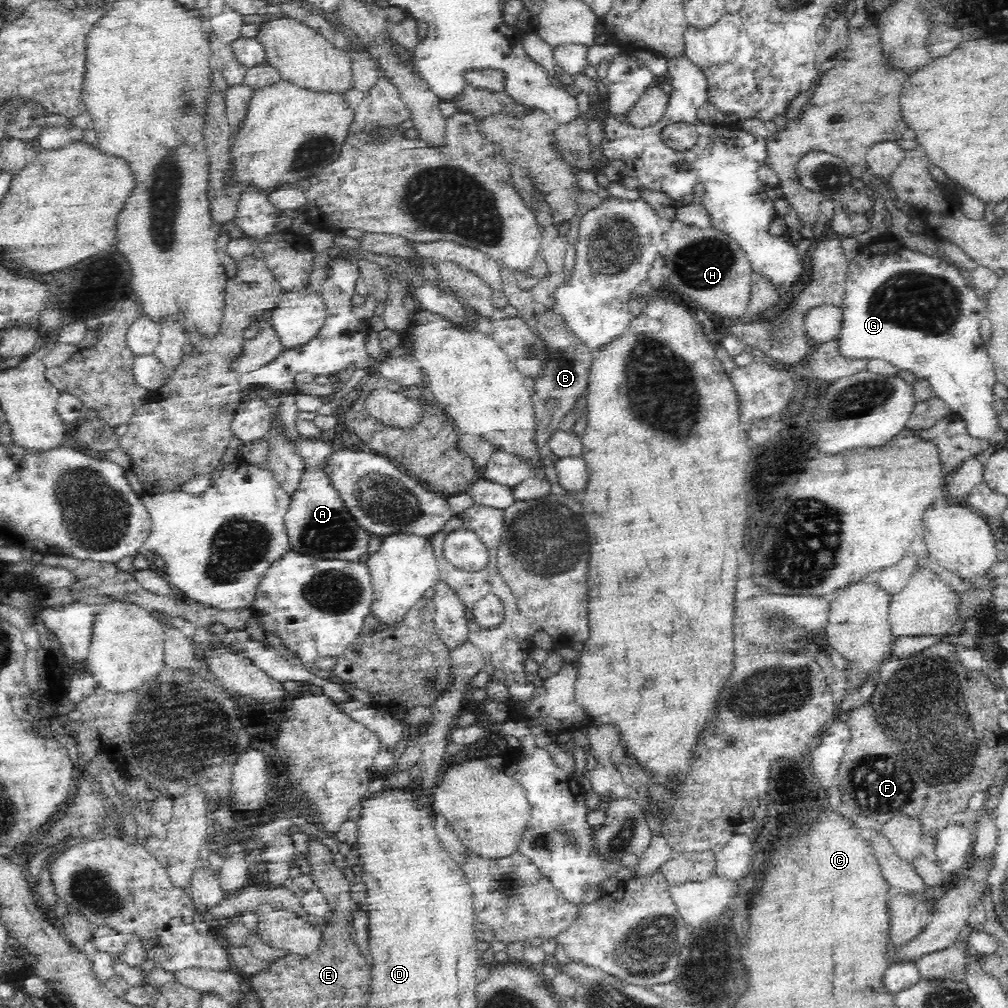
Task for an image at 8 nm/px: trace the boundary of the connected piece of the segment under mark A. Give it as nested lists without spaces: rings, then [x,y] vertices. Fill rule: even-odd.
[[[300,437],[295,443],[296,453],[304,459],[305,470],[296,490],[291,494],[288,512],[284,516],[292,551],[324,560],[357,562],[362,554],[366,554],[371,534],[356,523],[323,473],[324,460],[334,448],[335,442]]]

